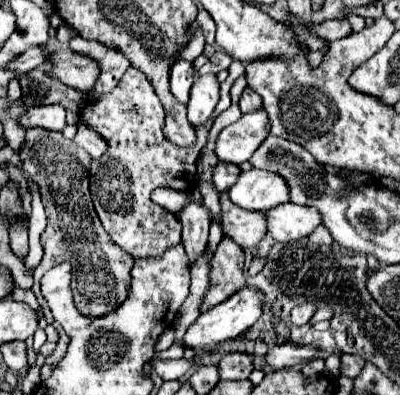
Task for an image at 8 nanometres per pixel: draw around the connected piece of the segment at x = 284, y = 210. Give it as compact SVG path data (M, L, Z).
M283 203L281 207L273 207L267 211L269 235L275 241L299 241L309 237L321 225L321 213L317 207Z

